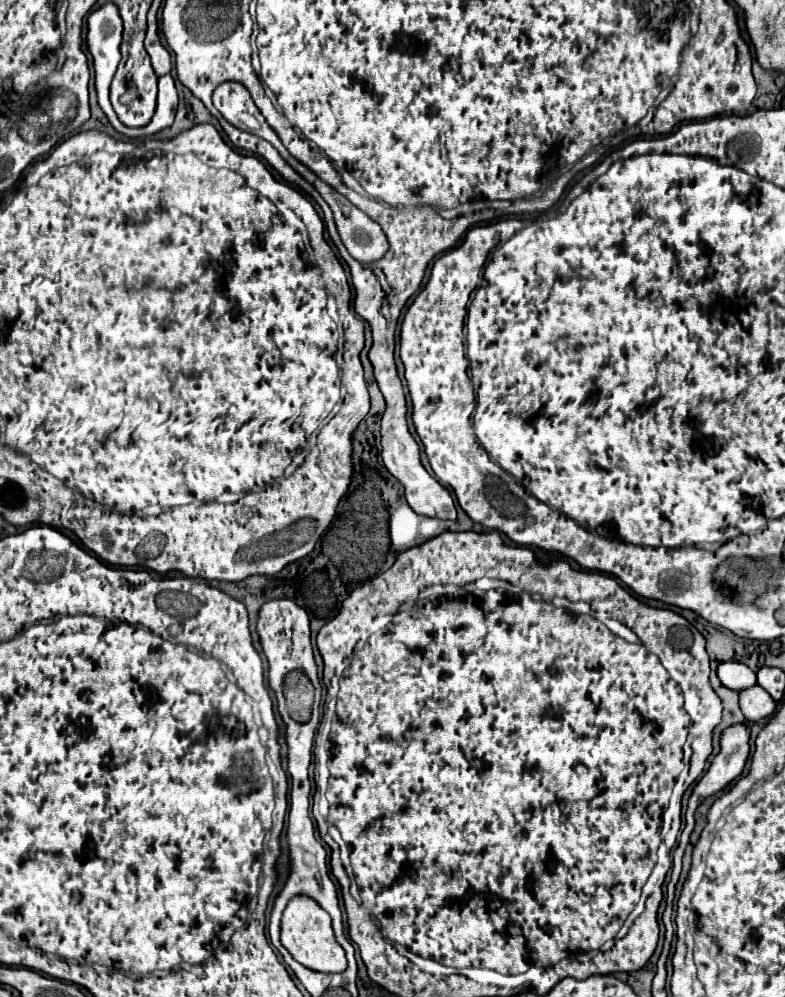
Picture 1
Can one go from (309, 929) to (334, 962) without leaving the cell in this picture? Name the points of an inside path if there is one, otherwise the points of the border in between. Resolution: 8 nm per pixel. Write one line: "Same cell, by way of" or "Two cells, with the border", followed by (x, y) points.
Same cell, by way of (322, 950)

